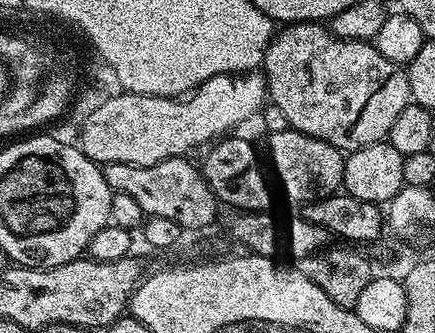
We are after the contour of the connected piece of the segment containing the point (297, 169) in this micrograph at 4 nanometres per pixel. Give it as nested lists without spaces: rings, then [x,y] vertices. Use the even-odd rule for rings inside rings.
[[[292,128],[285,129],[284,131],[276,131],[275,133],[269,134],[269,136],[267,136],[265,139],[267,140],[266,141],[266,153],[265,153],[265,149],[264,149],[265,160],[268,162],[268,165],[269,165],[269,161],[268,160],[270,160],[270,165],[271,166],[269,165],[269,168],[272,170],[272,173],[273,173],[273,169],[272,168],[274,168],[274,173],[275,173],[275,174],[273,173],[273,176],[276,178],[276,181],[277,181],[277,177],[276,176],[278,176],[278,181],[279,181],[280,184],[282,184],[283,191],[286,192],[287,195],[290,196],[292,200],[298,201],[297,203],[309,203],[309,202],[312,202],[312,201],[319,201],[320,199],[324,199],[325,197],[330,197],[331,195],[333,195],[336,192],[339,192],[339,190],[342,189],[342,163],[343,163],[343,160],[344,160],[343,150],[337,149],[336,147],[332,147],[328,143],[324,143],[323,141],[321,141],[320,139],[316,139],[315,137],[309,137],[308,135],[304,135],[300,131],[296,131],[295,129],[292,129]]]

